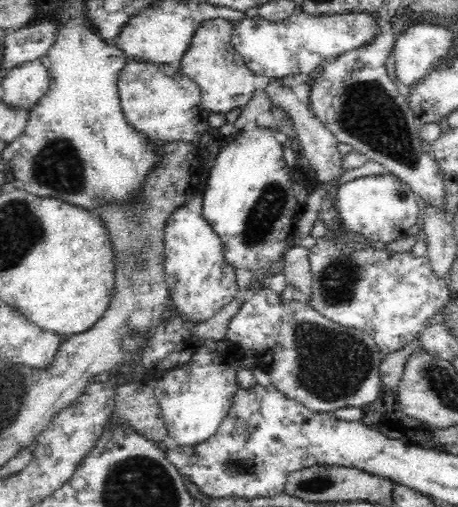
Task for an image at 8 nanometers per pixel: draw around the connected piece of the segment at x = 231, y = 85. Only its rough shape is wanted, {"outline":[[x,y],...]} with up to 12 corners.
{"outline":[[232,21],[196,30],[180,70],[226,115],[269,84],[235,50]]}

